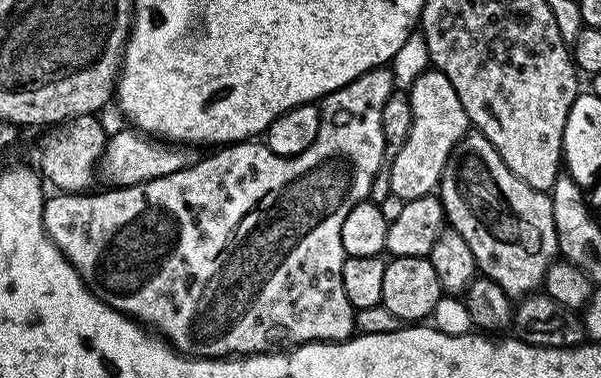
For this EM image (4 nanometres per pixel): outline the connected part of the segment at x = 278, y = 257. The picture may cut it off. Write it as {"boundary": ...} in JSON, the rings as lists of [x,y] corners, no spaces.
{"boundary":[[[388,68],[368,70],[349,86],[327,94],[319,103],[320,127],[318,136],[306,152],[293,158],[278,156],[260,140],[245,140],[217,149],[209,158],[201,157],[192,166],[133,186],[104,188],[101,194],[85,192],[66,194],[56,192],[45,201],[44,227],[50,240],[64,253],[66,260],[80,273],[80,279],[107,306],[136,319],[149,331],[172,343],[181,354],[194,358],[231,358],[246,354],[266,354],[277,348],[301,346],[304,342],[344,342],[353,337],[356,330],[356,311],[346,300],[346,288],[342,288],[342,264],[346,257],[342,248],[342,223],[350,208],[365,201],[371,195],[372,181],[378,168],[384,163],[384,105],[394,89],[392,71]]]}

